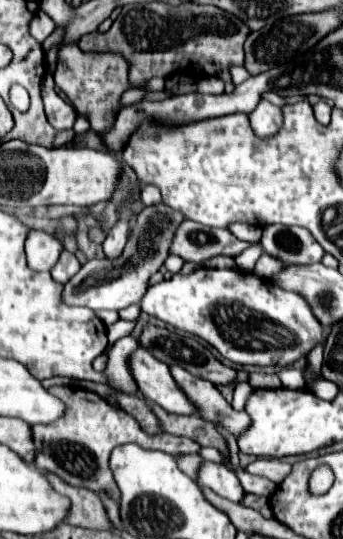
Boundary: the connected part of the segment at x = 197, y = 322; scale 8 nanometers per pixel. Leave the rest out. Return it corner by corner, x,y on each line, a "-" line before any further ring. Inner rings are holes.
206,267
190,275
176,273
148,289
148,293
142,299
142,311
158,317
164,323
170,323
180,331
204,339
208,345
218,349
218,353
224,359
240,365
286,367
298,361
300,357
306,357
316,345
324,345
324,329
318,323
318,319
312,317
312,311
310,307
306,307
306,301
302,301
298,293
286,293
282,289
276,289
274,283
254,273
242,273
230,269
206,269

